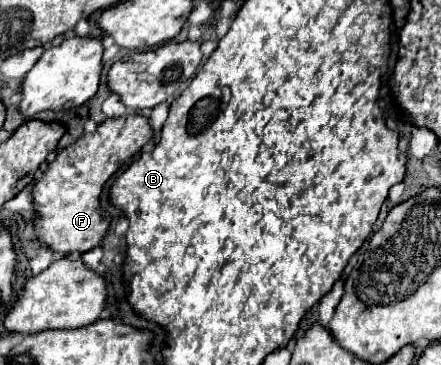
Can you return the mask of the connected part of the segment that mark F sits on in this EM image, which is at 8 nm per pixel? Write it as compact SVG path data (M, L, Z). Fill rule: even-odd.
M128 113L118 119L106 119L96 131L84 133L76 143L62 149L50 163L42 181L34 185L34 209L40 219L36 223L36 235L40 241L54 251L90 251L102 245L102 239L110 227L110 219L102 217L100 193L106 181L140 149L152 139L152 127L148 117L138 113Z

